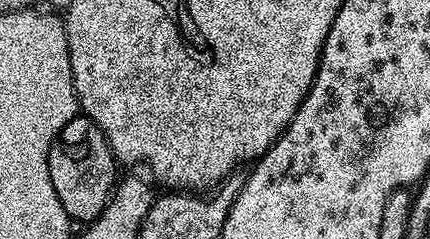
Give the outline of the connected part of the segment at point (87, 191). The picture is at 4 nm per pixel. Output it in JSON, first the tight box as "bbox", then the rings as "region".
{"bbox":[51,117,119,222],"region":[[[72,117],[51,143],[51,187],[55,187],[55,195],[59,195],[63,211],[67,211],[74,222],[91,222],[105,210],[119,180],[117,169],[119,170],[119,162],[113,156],[103,131],[99,131],[99,127],[90,117]]]}

